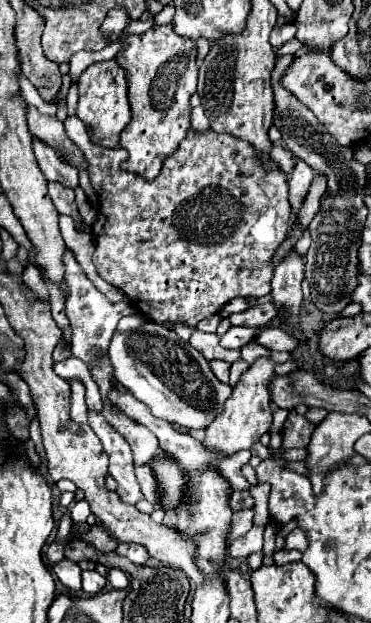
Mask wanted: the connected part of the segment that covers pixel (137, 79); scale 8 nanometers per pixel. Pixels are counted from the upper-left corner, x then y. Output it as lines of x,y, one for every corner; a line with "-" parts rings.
164,25
148,29
142,35
126,37
116,59
126,69
132,109
132,121
120,133
120,147
128,151
122,169
152,181
158,177
164,159
178,149
190,129
190,97
196,93
198,81
196,45
188,37
176,35
170,25

